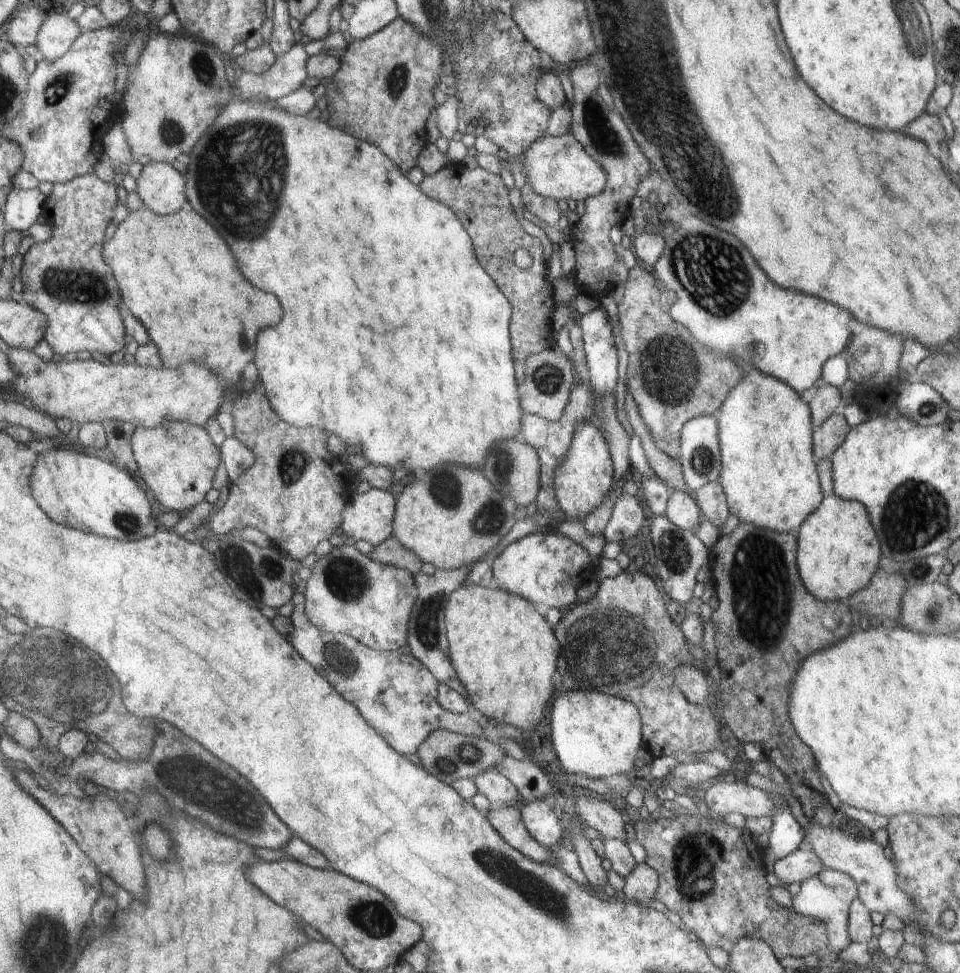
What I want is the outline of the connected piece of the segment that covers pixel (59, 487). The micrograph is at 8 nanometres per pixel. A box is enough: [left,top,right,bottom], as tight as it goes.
[34,448,162,540]

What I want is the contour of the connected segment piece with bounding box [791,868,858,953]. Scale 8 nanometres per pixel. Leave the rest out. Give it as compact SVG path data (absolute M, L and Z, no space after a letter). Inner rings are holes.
M824 868L820 874L802 882L800 891L793 897L791 908L798 915L811 917L817 926L825 929L829 938L826 948L832 953L839 953L848 948L848 944L850 944L850 938L848 938L848 906L856 898L858 898L858 885L853 877L836 869Z

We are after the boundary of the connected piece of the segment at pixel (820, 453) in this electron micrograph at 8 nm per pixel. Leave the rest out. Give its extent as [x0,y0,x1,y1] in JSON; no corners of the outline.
[815,411,850,458]

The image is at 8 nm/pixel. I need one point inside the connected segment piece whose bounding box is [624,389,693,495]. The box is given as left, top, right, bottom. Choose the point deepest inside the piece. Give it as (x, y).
(668, 470)

